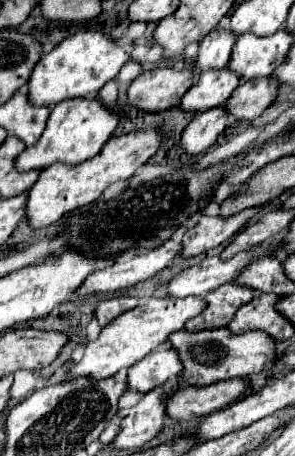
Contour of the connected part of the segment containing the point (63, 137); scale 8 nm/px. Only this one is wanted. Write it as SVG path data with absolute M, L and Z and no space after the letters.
M89 95L85 99L67 99L65 103L57 103L57 107L53 107L53 111L49 115L49 121L47 121L47 127L45 127L41 139L19 155L17 169L19 171L45 169L45 167L51 167L53 163L79 165L79 163L95 157L101 151L101 147L113 135L117 123L119 123L119 113L115 109L103 105L93 95Z

